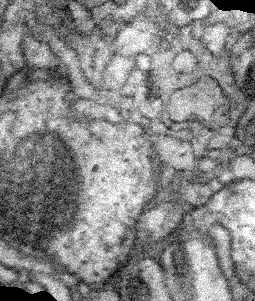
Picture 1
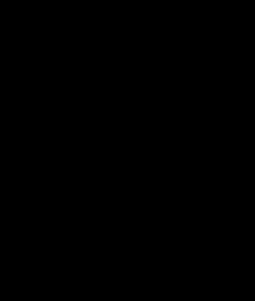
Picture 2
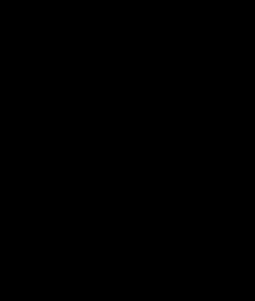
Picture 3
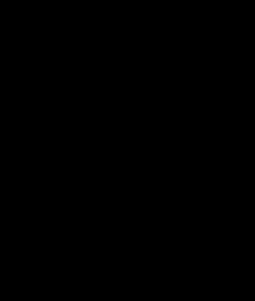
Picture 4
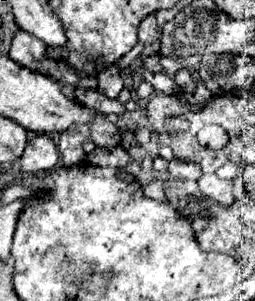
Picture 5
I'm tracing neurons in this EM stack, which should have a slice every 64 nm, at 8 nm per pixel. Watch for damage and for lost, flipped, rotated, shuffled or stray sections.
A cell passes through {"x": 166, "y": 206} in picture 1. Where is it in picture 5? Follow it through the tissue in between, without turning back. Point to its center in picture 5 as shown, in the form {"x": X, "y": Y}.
{"x": 41, "y": 154}

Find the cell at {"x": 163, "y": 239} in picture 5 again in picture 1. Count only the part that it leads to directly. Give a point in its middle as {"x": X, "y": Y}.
{"x": 68, "y": 188}

